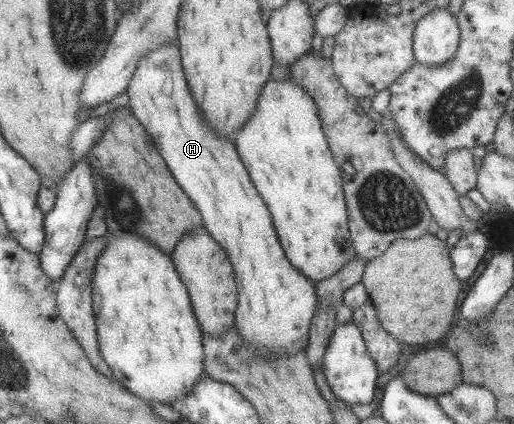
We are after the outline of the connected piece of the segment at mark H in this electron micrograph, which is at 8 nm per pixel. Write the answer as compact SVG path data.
M177 42L164 43L163 46L146 52L138 60L125 92L131 113L140 121L152 139L179 188L184 190L186 197L202 214L202 225L208 231L208 235L226 252L234 271L237 306L233 326L240 339L252 345L256 351L262 351L266 355L276 355L276 357L278 355L286 357L306 350L310 321L317 305L314 282L307 279L286 259L270 213L255 190L246 167L234 148L234 143L228 137L214 133L202 121L200 109L196 107L186 84Z

